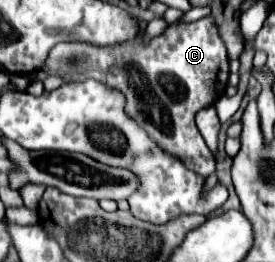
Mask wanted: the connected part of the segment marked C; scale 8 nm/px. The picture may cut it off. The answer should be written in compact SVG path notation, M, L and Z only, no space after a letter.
M212 17L172 25L146 47L136 45L134 39L112 47L60 43L50 51L42 71L58 75L68 83L98 79L116 87L128 99L126 113L132 115L164 151L180 157L188 169L202 177L208 177L216 169L216 159L194 123L194 115L202 107L214 105L228 85L226 47Z

